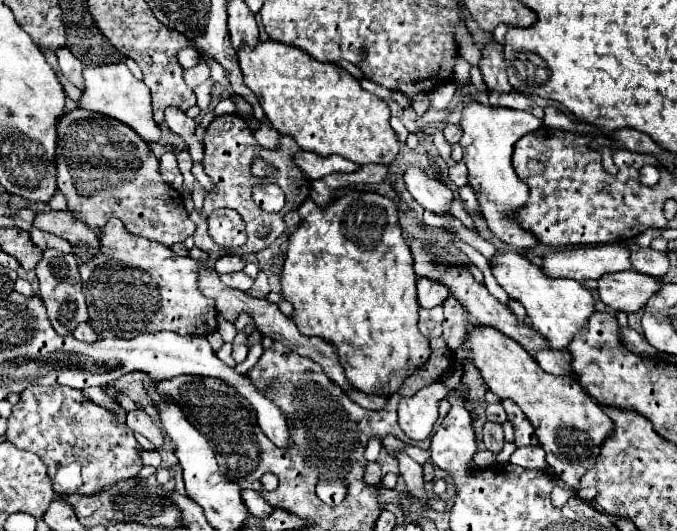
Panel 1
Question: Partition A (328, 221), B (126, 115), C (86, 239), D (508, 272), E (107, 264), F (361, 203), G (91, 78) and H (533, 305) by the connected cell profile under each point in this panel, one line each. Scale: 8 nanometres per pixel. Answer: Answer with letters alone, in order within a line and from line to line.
A F
B G
C
D H
E

